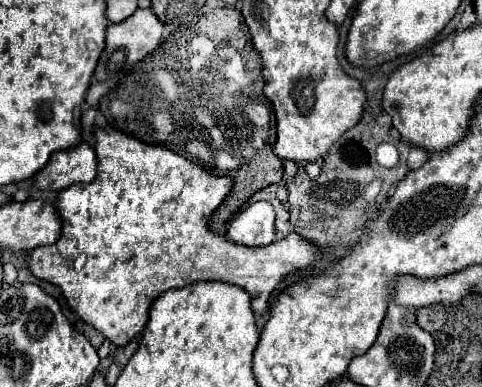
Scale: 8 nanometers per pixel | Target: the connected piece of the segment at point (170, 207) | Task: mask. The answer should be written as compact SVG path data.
M103 127L103 129L95 129L95 155L97 155L97 177L93 183L89 185L73 185L69 189L63 189L59 195L57 195L57 201L55 201L55 211L59 213L61 217L61 237L57 239L57 243L53 245L43 245L43 247L35 247L29 255L29 269L31 273L37 277L37 279L45 279L57 287L61 287L69 307L89 325L93 325L99 333L103 333L111 343L115 345L125 345L129 343L135 335L139 335L149 319L149 307L153 303L153 299L157 295L161 295L163 291L169 291L169 289L177 289L177 287L185 287L185 285L191 285L195 281L225 281L225 283L233 283L233 285L239 285L243 287L249 295L251 295L251 309L255 315L261 315L269 309L269 297L271 297L271 291L277 287L277 283L287 275L287 273L293 273L297 269L305 269L309 265L315 265L321 261L321 257L325 255L317 245L301 239L297 233L291 233L279 241L273 241L271 245L265 245L265 247L245 247L245 245L235 245L231 243L229 239L225 237L219 237L215 233L209 231L209 217L213 215L213 211L223 203L223 195L229 193L229 187L231 187L231 179L229 177L217 177L217 175L211 175L209 171L201 169L199 165L187 161L185 157L173 153L171 149L165 149L161 145L147 145L135 137L129 137L113 127Z

